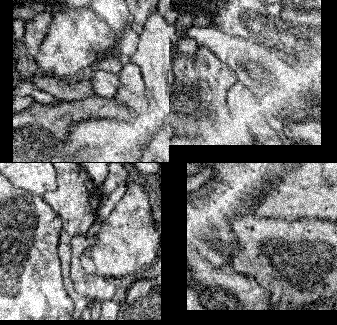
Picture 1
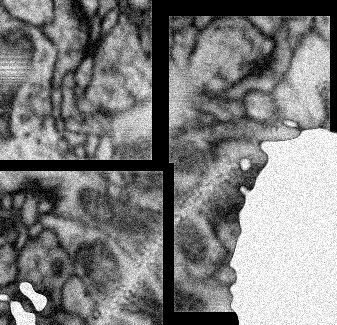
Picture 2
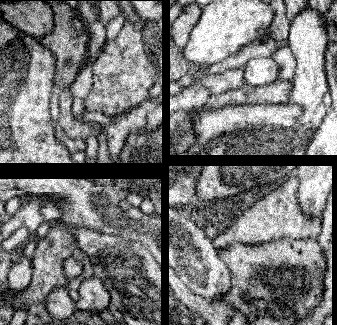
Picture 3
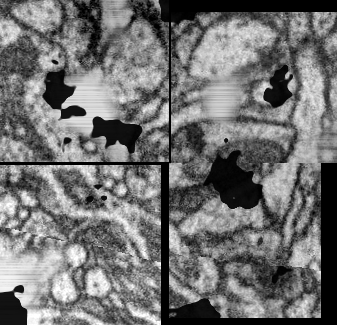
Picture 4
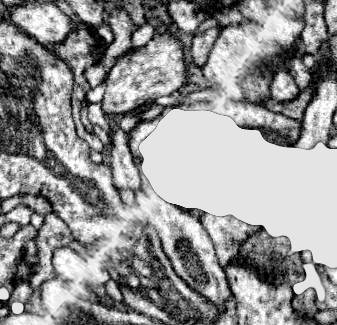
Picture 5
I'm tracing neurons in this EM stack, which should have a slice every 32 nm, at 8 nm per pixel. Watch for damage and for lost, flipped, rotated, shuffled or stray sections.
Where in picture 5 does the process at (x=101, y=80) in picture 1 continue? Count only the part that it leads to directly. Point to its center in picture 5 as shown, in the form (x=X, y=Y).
(x=284, y=87)

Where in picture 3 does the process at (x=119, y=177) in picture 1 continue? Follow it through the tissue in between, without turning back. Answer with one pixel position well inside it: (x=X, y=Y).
(x=109, y=9)

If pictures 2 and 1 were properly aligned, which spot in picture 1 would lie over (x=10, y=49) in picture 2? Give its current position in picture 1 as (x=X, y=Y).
(x=13, y=218)

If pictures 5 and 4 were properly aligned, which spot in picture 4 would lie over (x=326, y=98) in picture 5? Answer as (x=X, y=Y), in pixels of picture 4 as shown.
(x=314, y=102)

